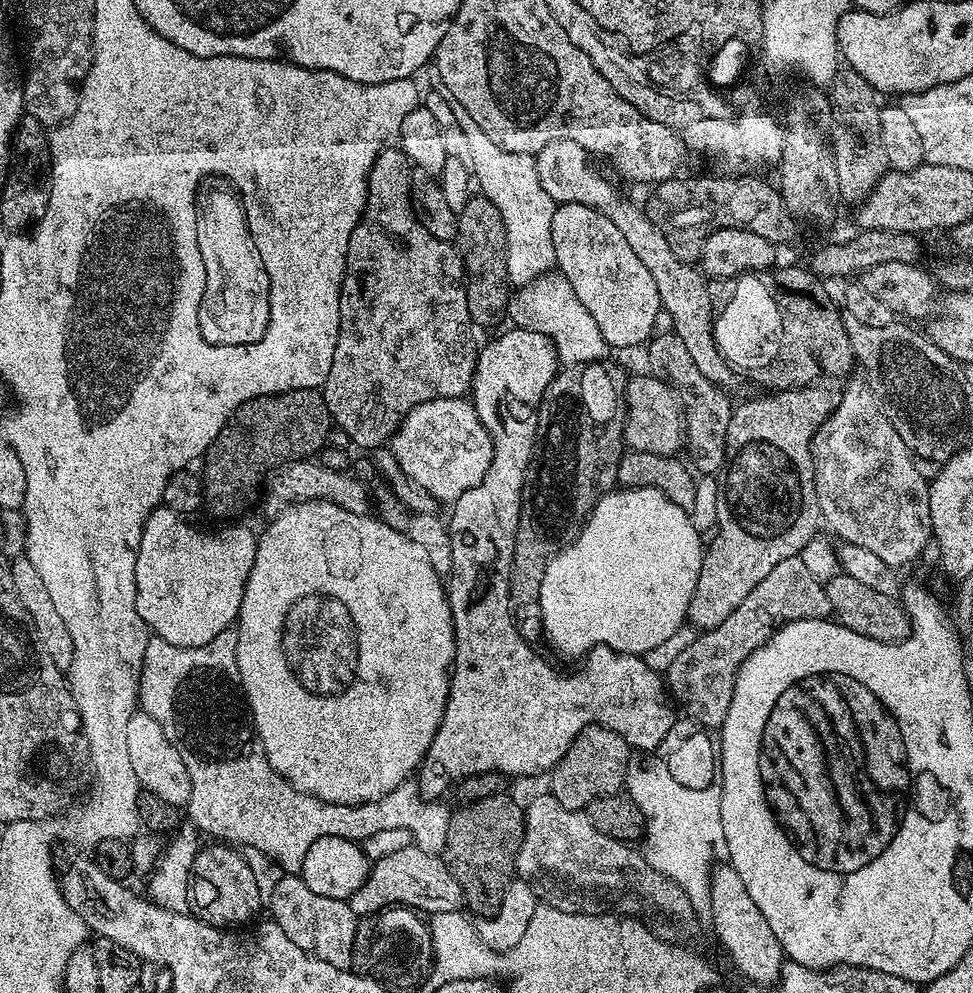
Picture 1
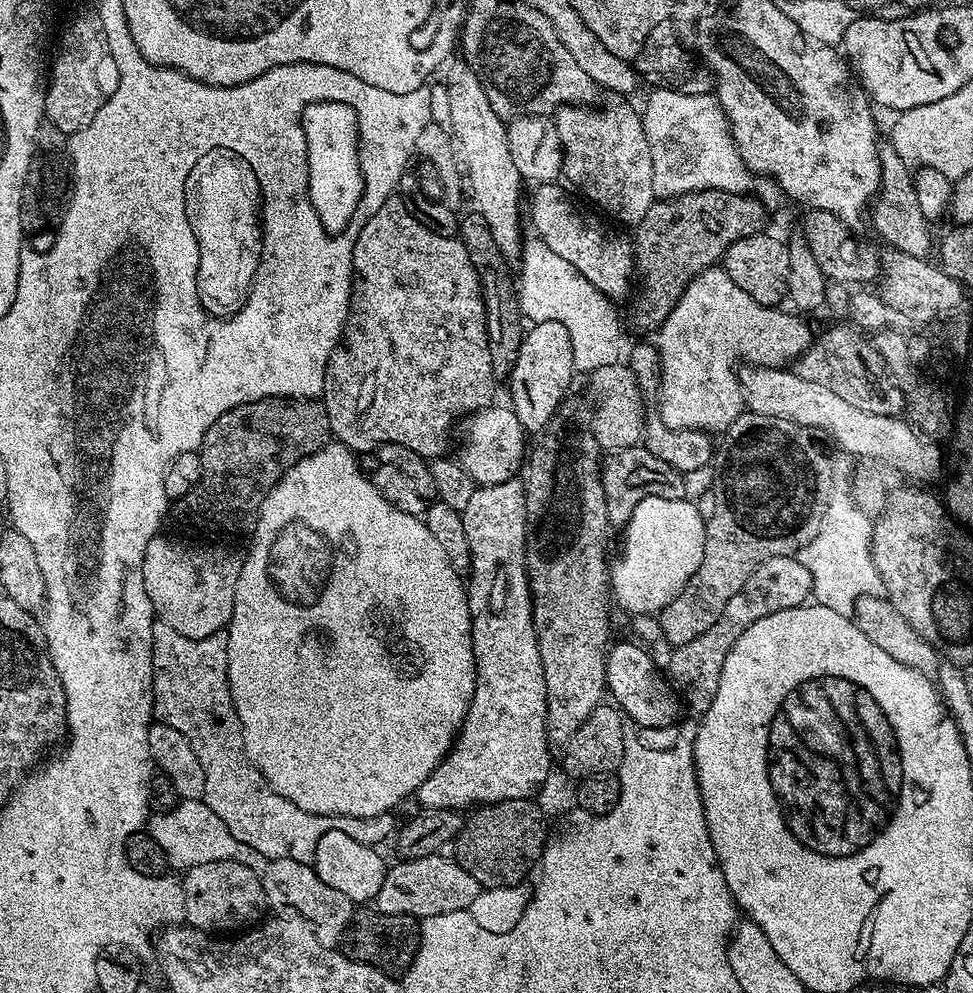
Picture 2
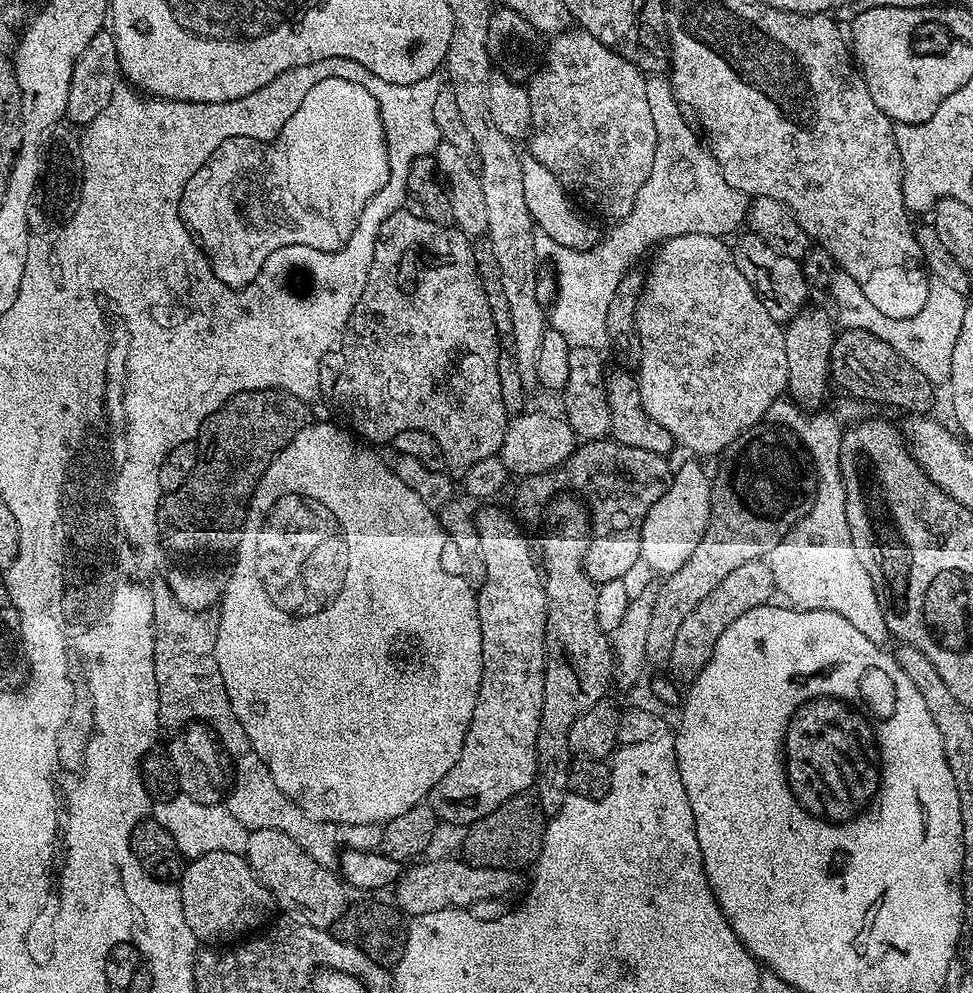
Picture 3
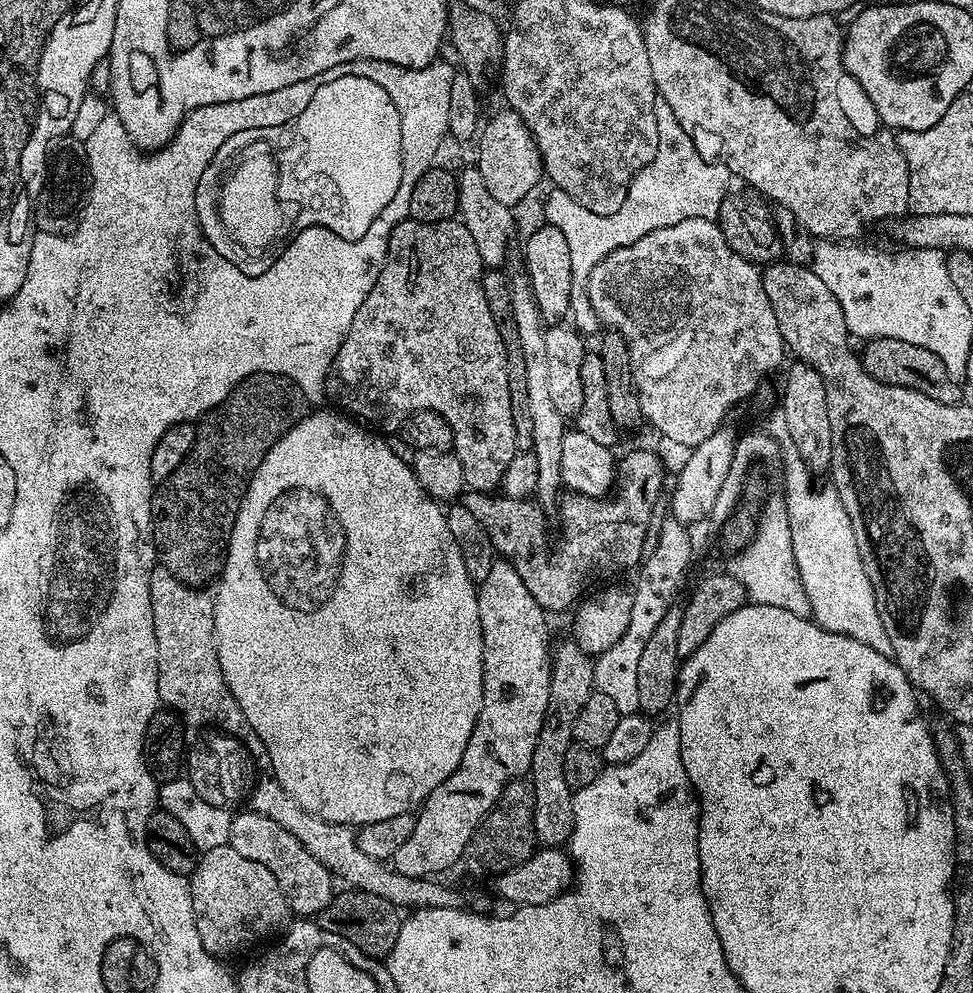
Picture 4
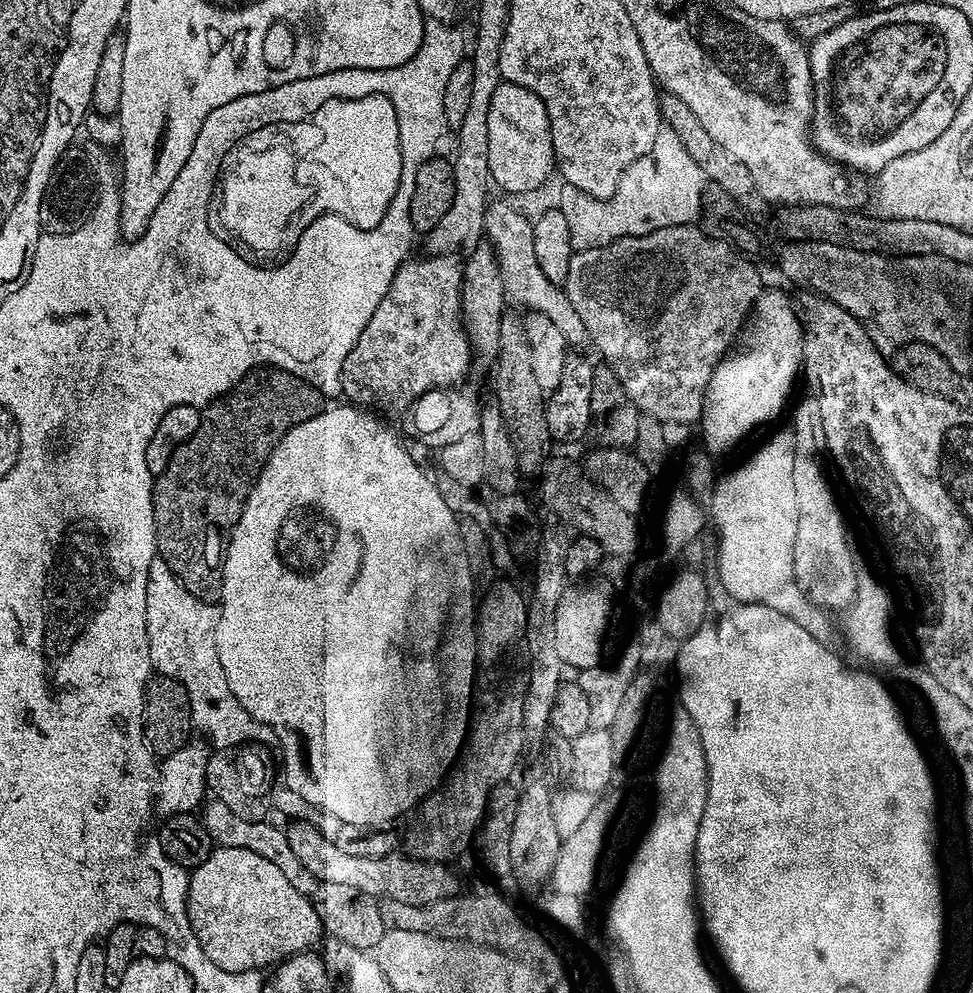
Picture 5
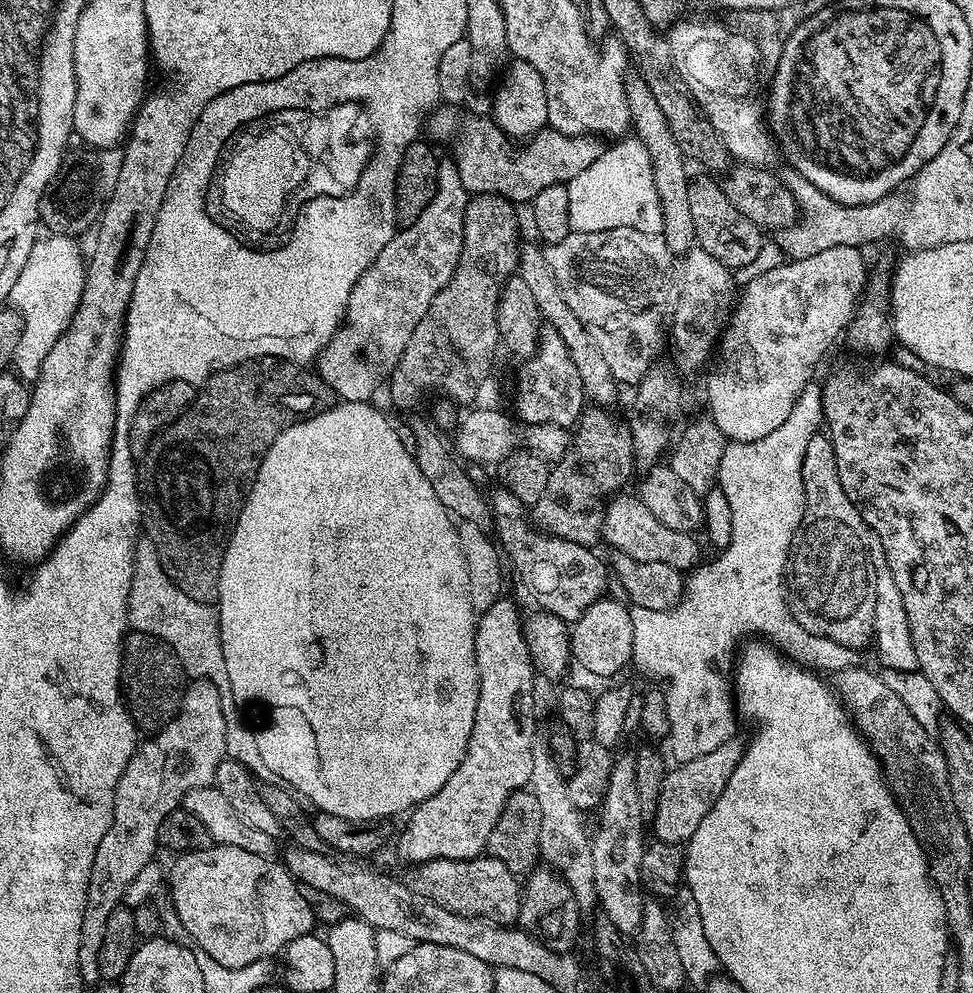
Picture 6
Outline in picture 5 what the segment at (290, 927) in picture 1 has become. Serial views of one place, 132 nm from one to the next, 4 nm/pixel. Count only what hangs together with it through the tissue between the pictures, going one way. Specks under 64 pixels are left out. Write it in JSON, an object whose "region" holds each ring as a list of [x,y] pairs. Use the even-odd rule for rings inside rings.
{"region":[[[215,798],[209,799],[203,805],[202,812],[203,810],[202,823],[206,834],[212,839],[213,845],[221,848],[254,850],[254,854],[262,854],[262,858],[266,858],[266,862],[274,862],[274,866],[278,866],[278,870],[282,870],[282,875],[290,881],[290,886],[294,886],[294,890],[298,890],[306,897],[311,897],[317,880],[310,874],[310,871],[302,866],[301,862],[298,862],[296,855],[293,855],[283,827],[275,828],[274,825],[267,824],[267,819],[264,818],[259,820],[238,818],[238,814],[234,814],[234,810],[230,810],[230,806],[226,806],[226,802]]]}

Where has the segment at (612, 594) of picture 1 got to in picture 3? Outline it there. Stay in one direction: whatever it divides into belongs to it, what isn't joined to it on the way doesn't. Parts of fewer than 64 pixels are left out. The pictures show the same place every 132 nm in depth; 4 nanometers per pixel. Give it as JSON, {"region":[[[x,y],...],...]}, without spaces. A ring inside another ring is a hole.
{"region":[[[684,464],[675,469],[672,484],[654,502],[640,528],[640,555],[659,574],[676,572],[694,554],[694,546],[702,542],[712,509],[712,480],[700,464]]]}

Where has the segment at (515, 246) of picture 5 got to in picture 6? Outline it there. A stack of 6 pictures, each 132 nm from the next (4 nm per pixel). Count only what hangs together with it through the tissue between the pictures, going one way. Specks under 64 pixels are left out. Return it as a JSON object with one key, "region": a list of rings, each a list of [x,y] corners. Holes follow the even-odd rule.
{"region":[[[525,243],[521,247],[518,275],[533,292],[534,302],[538,302],[540,307],[541,317],[547,324],[554,326],[554,330],[558,330],[558,334],[562,334],[562,342],[566,342],[566,350],[570,350],[570,358],[574,361],[574,367],[578,369],[578,378],[582,378],[585,397],[597,405],[612,406],[616,400],[618,381],[614,378],[614,374],[610,374],[610,366],[606,363],[606,357],[602,355],[602,350],[598,350],[598,342],[594,342],[594,338],[590,338],[590,330],[586,330],[586,326],[582,326],[578,314],[574,314],[574,310],[570,310],[570,302],[566,302],[566,298],[558,286],[558,278],[554,278],[554,270],[550,270],[550,262],[545,249],[539,243],[536,244]]]}

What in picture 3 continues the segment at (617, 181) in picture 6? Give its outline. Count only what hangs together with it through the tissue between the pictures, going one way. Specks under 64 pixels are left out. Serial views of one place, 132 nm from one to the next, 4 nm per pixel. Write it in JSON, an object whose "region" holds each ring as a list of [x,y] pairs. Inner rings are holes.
{"region":[[[652,74],[646,79],[646,99],[650,105],[650,115],[654,117],[656,131],[656,149],[654,150],[654,166],[650,166],[650,178],[642,182],[642,190],[638,190],[638,198],[634,198],[634,210],[624,220],[613,223],[608,233],[592,248],[560,248],[556,256],[554,279],[556,294],[550,304],[550,327],[558,330],[562,338],[566,338],[568,347],[595,348],[604,350],[609,347],[606,330],[606,313],[610,311],[610,302],[618,290],[618,282],[627,272],[633,271],[636,259],[644,251],[655,249],[670,238],[678,238],[682,234],[710,234],[721,238],[735,230],[739,224],[745,223],[749,197],[743,192],[734,190],[730,182],[722,174],[718,162],[702,143],[697,129],[690,123],[676,96],[672,93],[672,82],[667,75]]]}

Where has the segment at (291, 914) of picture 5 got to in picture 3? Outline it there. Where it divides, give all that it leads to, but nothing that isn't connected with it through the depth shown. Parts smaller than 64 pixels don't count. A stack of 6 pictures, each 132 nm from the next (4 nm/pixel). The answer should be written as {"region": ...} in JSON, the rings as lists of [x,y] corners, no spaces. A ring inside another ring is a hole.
{"region":[[[206,853],[193,859],[185,867],[178,887],[186,923],[200,942],[232,942],[247,937],[269,923],[268,915],[274,909],[272,895],[238,853]]]}

